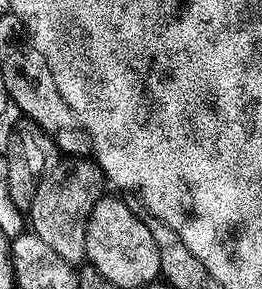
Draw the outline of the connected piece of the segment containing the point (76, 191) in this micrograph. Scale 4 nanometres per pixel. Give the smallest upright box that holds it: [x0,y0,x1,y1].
[26,158,106,266]

